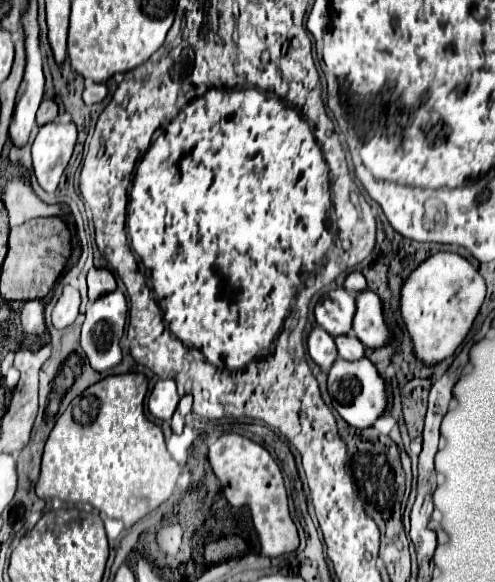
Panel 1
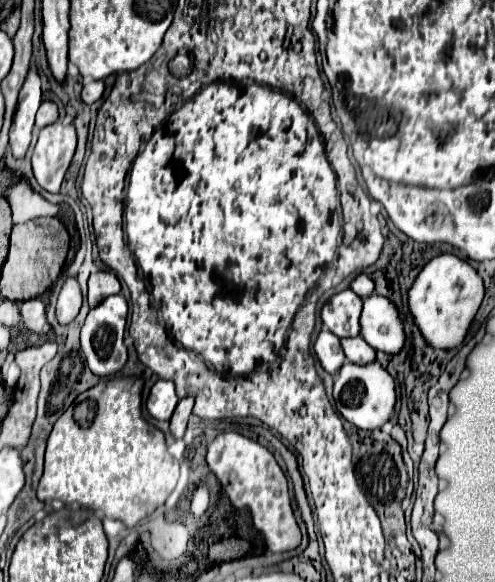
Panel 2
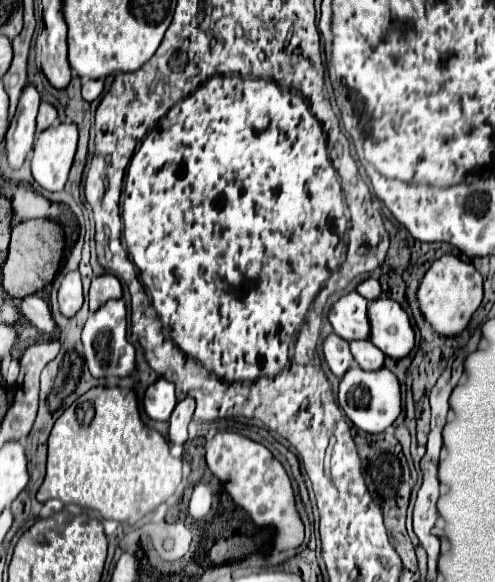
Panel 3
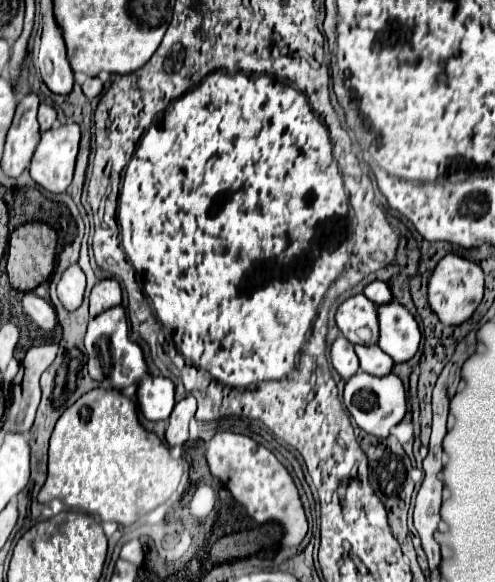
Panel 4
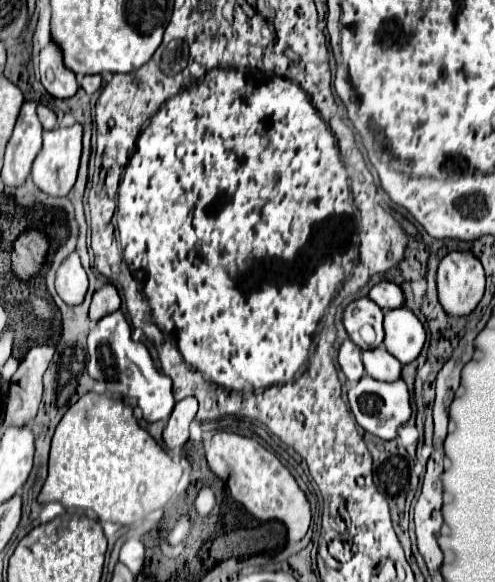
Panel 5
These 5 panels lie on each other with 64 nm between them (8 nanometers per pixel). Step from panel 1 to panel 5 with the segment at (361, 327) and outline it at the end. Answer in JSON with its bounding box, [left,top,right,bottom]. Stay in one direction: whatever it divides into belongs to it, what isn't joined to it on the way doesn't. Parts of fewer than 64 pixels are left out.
[384,308,426,364]

